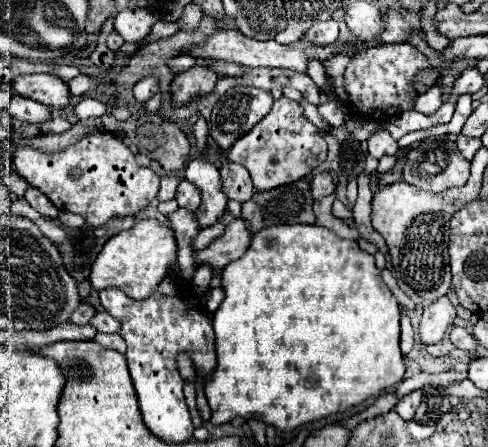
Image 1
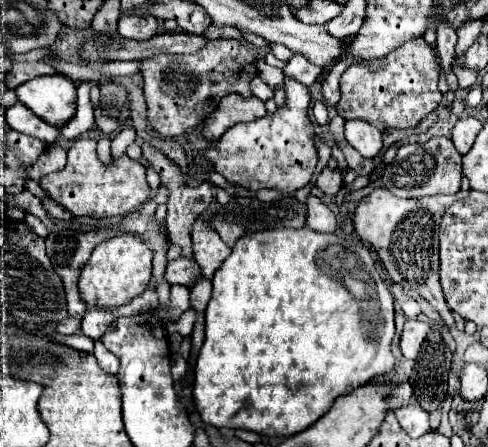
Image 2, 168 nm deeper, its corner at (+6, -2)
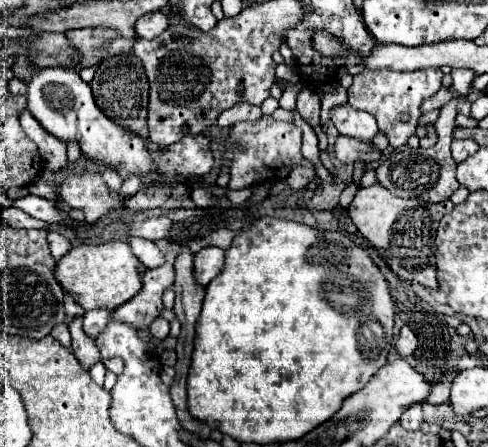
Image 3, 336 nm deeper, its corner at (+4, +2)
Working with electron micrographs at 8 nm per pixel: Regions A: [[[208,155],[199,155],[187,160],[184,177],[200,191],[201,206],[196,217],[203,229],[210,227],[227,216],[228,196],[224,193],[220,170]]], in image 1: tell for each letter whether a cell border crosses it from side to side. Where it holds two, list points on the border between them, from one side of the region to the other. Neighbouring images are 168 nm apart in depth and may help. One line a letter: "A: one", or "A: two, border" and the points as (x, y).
A: one

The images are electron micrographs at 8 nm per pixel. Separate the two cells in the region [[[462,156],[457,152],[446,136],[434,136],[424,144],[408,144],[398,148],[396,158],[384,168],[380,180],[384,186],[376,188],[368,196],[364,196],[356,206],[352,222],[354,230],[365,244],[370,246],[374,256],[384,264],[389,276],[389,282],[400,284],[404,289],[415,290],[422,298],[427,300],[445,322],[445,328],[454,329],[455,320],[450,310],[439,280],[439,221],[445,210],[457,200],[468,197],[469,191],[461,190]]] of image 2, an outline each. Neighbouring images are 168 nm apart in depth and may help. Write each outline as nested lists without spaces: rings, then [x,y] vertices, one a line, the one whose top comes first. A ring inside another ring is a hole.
[[[434,136],[424,144],[408,144],[398,148],[396,158],[384,168],[380,180],[393,196],[402,199],[423,198],[460,191],[462,156],[446,136]]]
[[[379,187],[360,200],[352,217],[354,234],[370,246],[374,256],[382,261],[390,278],[389,282],[420,294],[439,313],[445,322],[445,328],[449,330],[455,328],[455,320],[439,280],[439,221],[450,205],[468,195],[469,191],[460,189],[451,195],[402,199],[393,196],[389,189]]]

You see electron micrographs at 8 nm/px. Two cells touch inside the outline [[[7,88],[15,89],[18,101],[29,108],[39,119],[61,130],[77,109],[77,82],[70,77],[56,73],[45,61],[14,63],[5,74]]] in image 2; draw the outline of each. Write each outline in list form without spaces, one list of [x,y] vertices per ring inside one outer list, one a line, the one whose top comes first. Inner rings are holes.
[[[45,61],[14,63],[13,68],[5,74],[7,88],[15,89],[37,76],[54,75],[56,70]]]
[[[63,74],[37,76],[15,91],[20,103],[55,129],[61,130],[77,109],[77,82]]]

